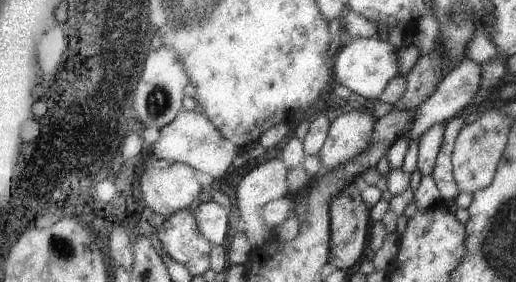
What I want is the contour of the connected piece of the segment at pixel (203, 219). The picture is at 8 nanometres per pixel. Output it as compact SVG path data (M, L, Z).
M206 200L198 204L193 211L194 218L197 222L200 234L212 246L222 244L228 232L228 212L229 209L224 209L212 200Z

